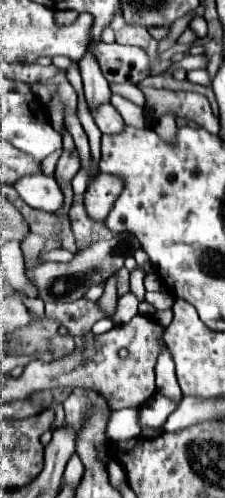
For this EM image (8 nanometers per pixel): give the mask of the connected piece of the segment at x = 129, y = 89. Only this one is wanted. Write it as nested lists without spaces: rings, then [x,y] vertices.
[[[130,82],[109,83],[109,86],[113,93],[120,94],[140,107],[145,107],[145,96],[137,86]]]

